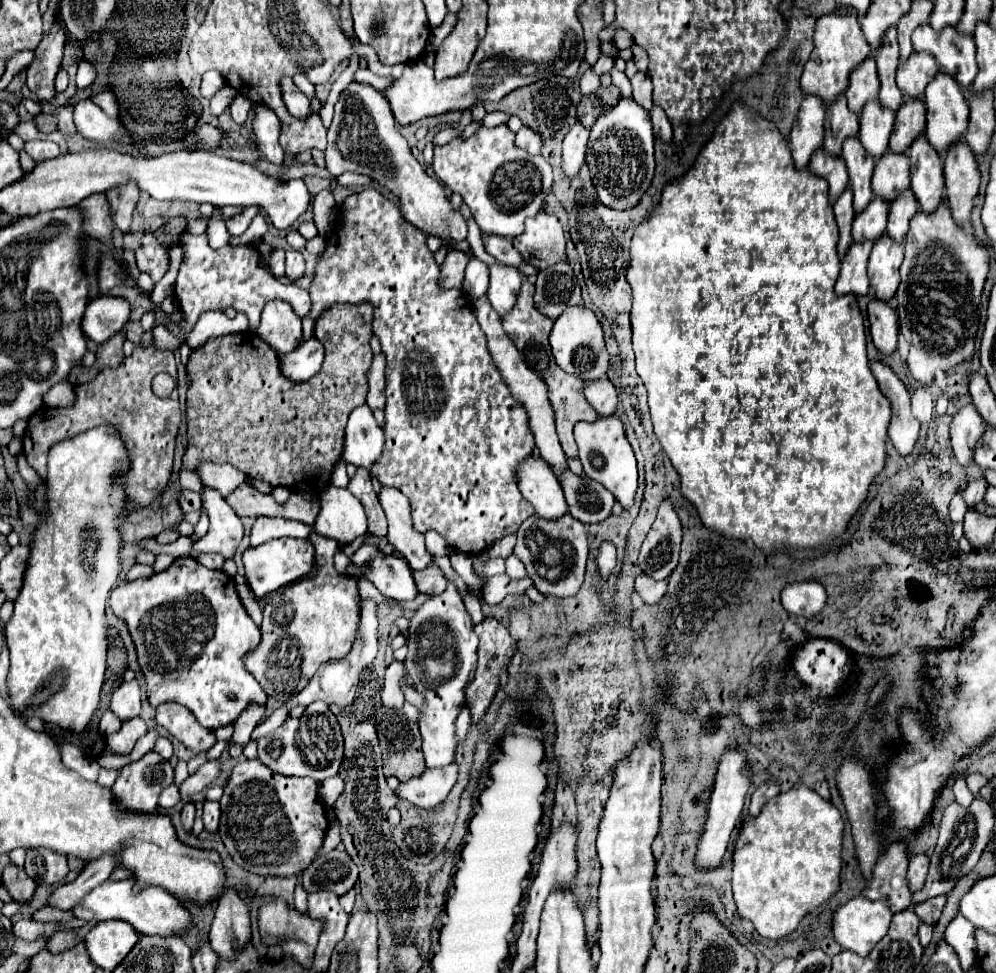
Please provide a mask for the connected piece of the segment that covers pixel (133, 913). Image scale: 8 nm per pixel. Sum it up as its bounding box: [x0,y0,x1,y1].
[74,879,192,935]

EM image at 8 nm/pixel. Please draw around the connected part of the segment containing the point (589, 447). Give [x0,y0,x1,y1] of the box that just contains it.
[574,415,638,507]

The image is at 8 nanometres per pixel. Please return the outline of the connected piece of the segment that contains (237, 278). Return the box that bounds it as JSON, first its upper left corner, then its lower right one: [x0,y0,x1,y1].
[174,233,312,333]

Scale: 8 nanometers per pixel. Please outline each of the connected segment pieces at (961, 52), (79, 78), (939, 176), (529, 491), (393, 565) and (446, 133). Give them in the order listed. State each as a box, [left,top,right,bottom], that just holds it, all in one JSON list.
[[912,23,978,87],[75,60,96,89],[908,135,944,213],[516,455,568,519],[356,555,418,601],[433,117,470,146]]

